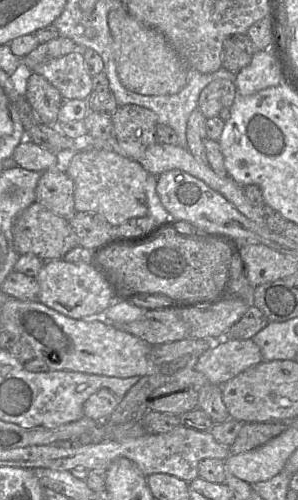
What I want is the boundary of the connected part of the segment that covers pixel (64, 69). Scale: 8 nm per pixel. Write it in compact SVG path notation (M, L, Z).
M81 49L52 59L31 71L45 77L64 100L87 100L93 91L92 77L86 70Z

